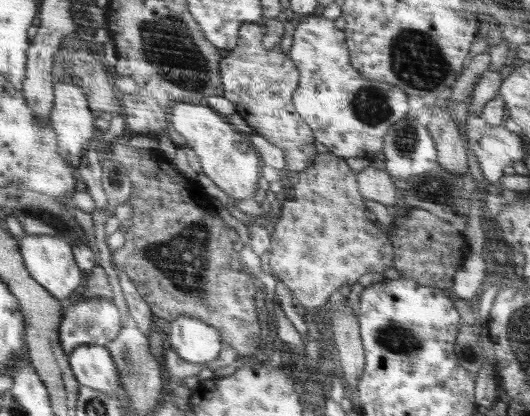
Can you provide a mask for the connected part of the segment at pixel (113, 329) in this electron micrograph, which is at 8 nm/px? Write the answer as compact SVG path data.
M88 298L63 309L60 344L68 354L82 344L106 346L118 336L123 318L114 301Z

